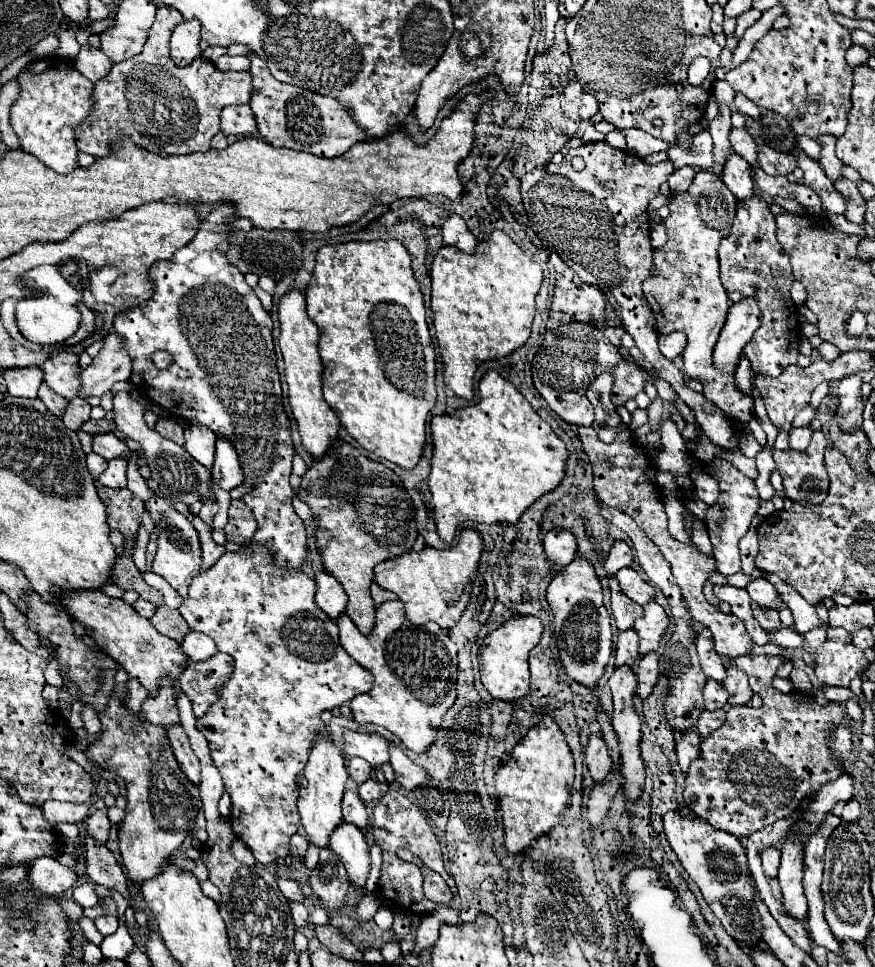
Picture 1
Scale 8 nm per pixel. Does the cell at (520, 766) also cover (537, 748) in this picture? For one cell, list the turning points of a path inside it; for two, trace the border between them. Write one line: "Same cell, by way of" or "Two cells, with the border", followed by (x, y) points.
Same cell, by way of (524, 754)

